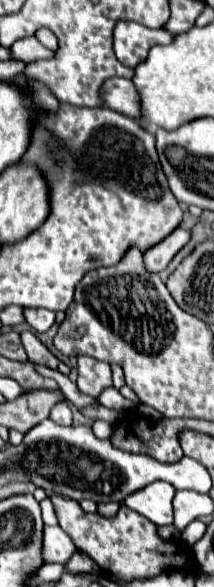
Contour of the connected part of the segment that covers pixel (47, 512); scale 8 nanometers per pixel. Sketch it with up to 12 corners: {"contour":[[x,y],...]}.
{"contour":[[50,498],[40,502],[42,520],[46,526],[56,526]]}

